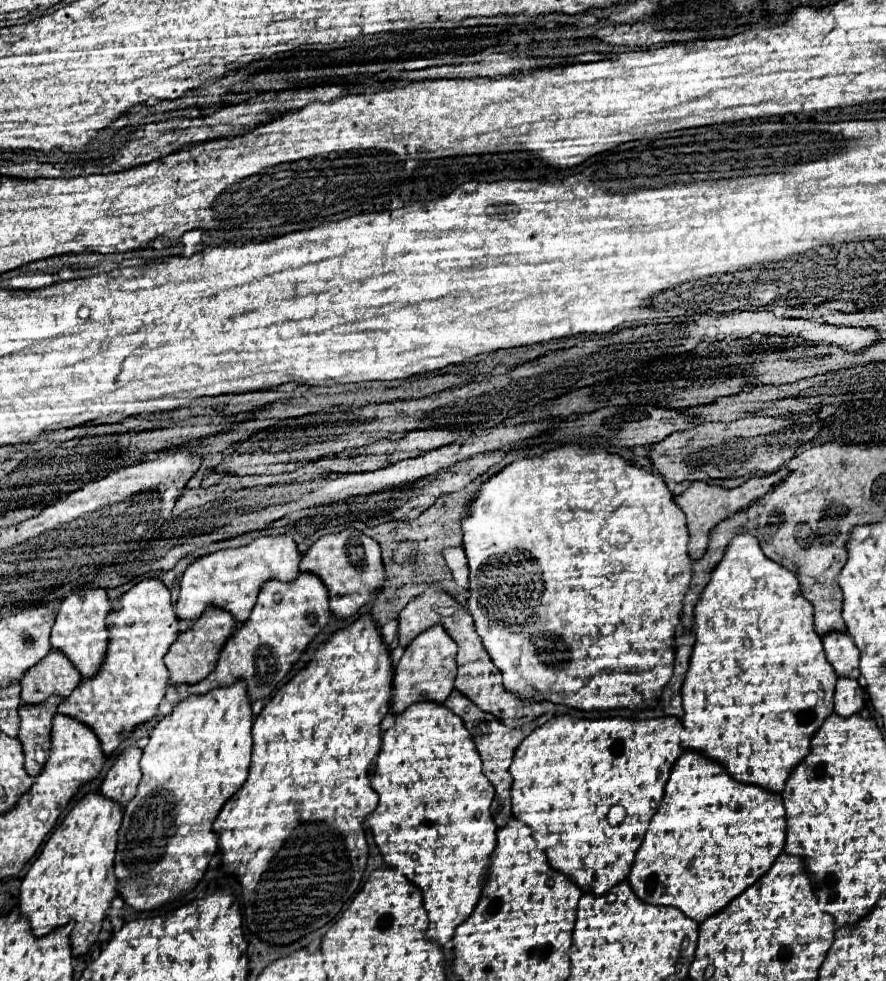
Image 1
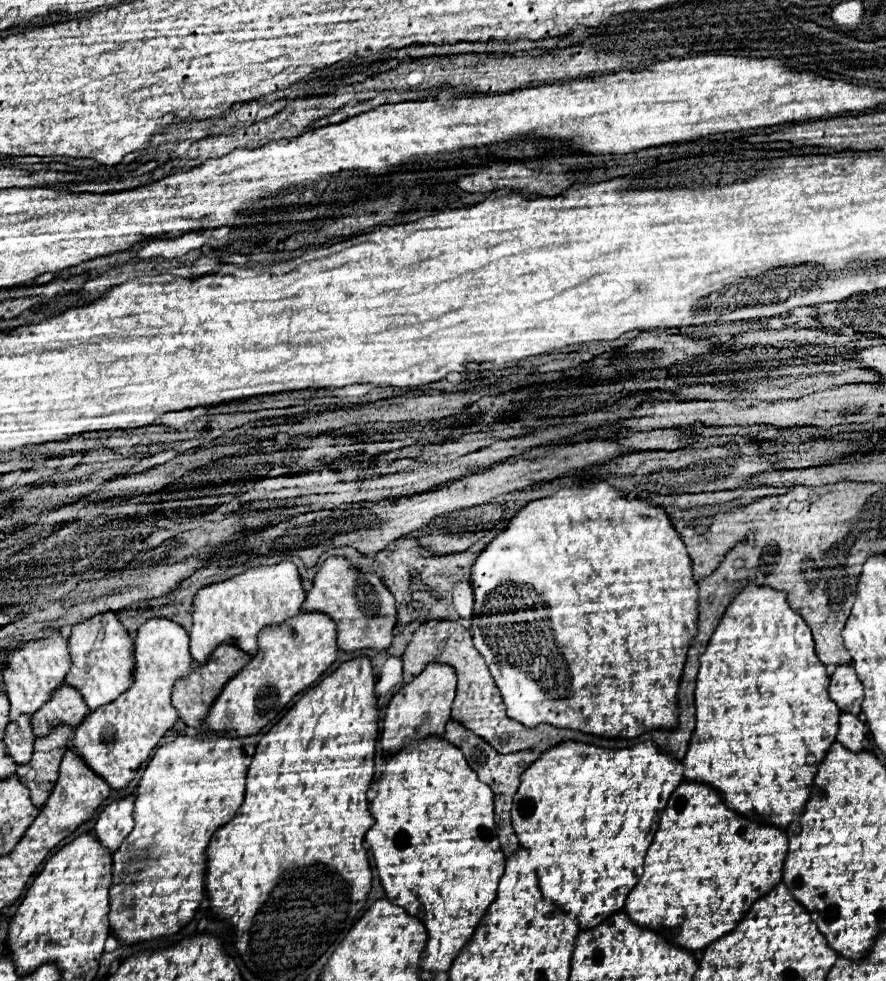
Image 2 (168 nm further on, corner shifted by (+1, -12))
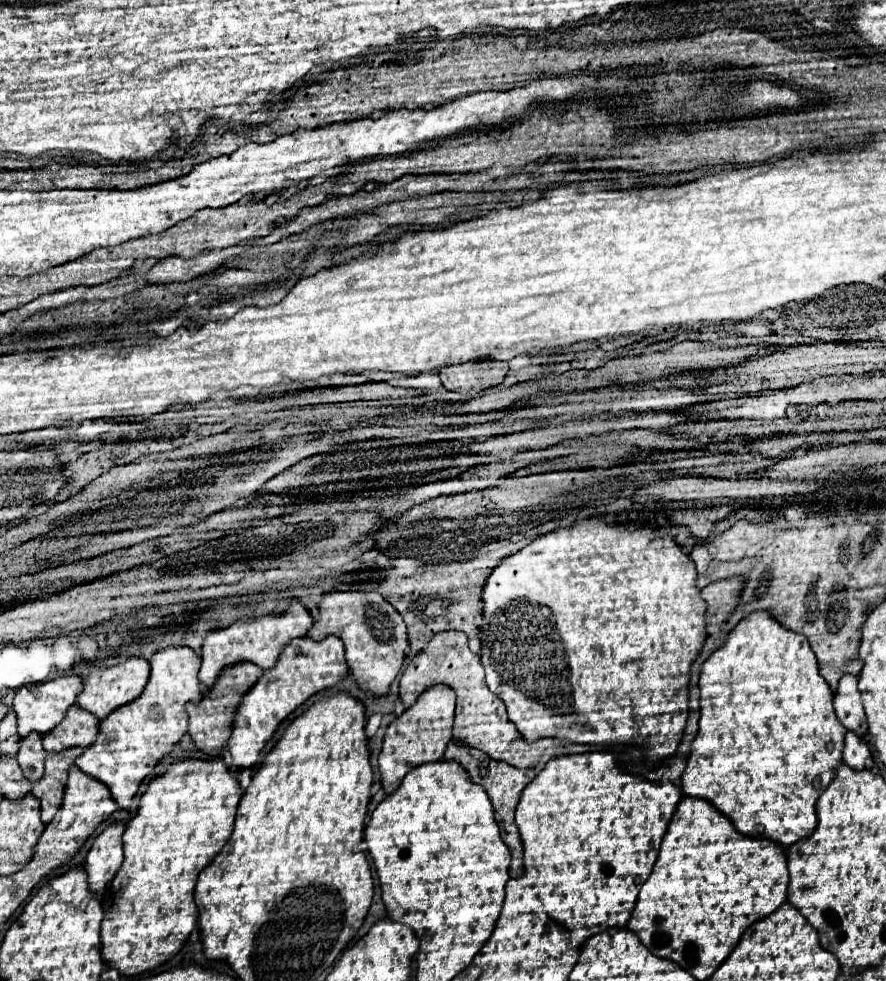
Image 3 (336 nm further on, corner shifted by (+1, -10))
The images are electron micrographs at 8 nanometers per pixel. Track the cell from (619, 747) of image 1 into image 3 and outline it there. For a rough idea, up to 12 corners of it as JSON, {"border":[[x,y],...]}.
{"border":[[553,758],[515,824],[581,948],[627,926],[679,786]]}

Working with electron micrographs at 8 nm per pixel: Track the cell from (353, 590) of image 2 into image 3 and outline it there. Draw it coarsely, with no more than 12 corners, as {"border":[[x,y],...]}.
{"border":[[377,592],[323,596],[309,638],[337,636],[355,682],[385,698],[407,656]]}

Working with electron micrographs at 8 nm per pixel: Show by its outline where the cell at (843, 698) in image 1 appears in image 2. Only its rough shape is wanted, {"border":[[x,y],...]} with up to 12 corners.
{"border":[[841,712],[837,742],[853,752],[863,748],[867,726]]}

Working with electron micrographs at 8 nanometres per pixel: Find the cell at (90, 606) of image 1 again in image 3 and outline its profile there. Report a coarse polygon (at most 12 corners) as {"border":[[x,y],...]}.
{"border":[[129,658],[89,676],[77,704],[107,718],[149,682],[149,662]]}

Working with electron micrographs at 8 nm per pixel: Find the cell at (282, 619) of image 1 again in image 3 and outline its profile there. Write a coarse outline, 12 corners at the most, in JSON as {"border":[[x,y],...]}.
{"border":[[337,636],[291,640],[243,696],[233,770],[255,768],[279,724],[347,676]]}

